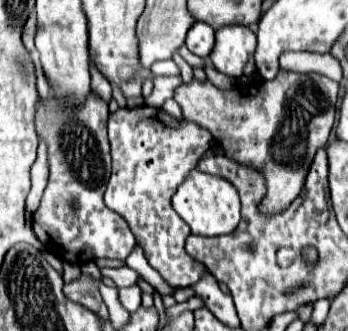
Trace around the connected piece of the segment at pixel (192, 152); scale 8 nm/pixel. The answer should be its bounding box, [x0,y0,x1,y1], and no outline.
[105,107,213,287]

